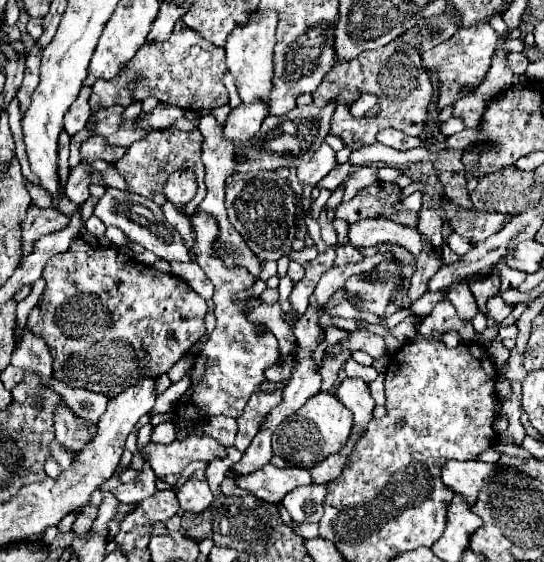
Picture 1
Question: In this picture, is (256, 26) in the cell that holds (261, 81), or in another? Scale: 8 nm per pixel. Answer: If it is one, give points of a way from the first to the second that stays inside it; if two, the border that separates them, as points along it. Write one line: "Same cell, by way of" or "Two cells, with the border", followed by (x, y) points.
Same cell, by way of (260, 54)

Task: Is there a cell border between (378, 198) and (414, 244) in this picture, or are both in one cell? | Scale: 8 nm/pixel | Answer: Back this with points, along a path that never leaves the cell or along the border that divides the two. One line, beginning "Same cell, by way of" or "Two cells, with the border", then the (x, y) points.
Two cells, with the border (349, 223), (356, 223), (363, 219), (372, 219), (381, 216), (389, 218), (394, 222), (406, 226), (417, 227)

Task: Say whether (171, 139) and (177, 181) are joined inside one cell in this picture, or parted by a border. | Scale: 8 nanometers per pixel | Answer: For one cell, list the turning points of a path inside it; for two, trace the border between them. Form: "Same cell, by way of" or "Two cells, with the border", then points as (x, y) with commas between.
Two cells, with the border (167, 201), (163, 191), (168, 176), (175, 172), (175, 170), (191, 170), (197, 176), (197, 194), (181, 210)

